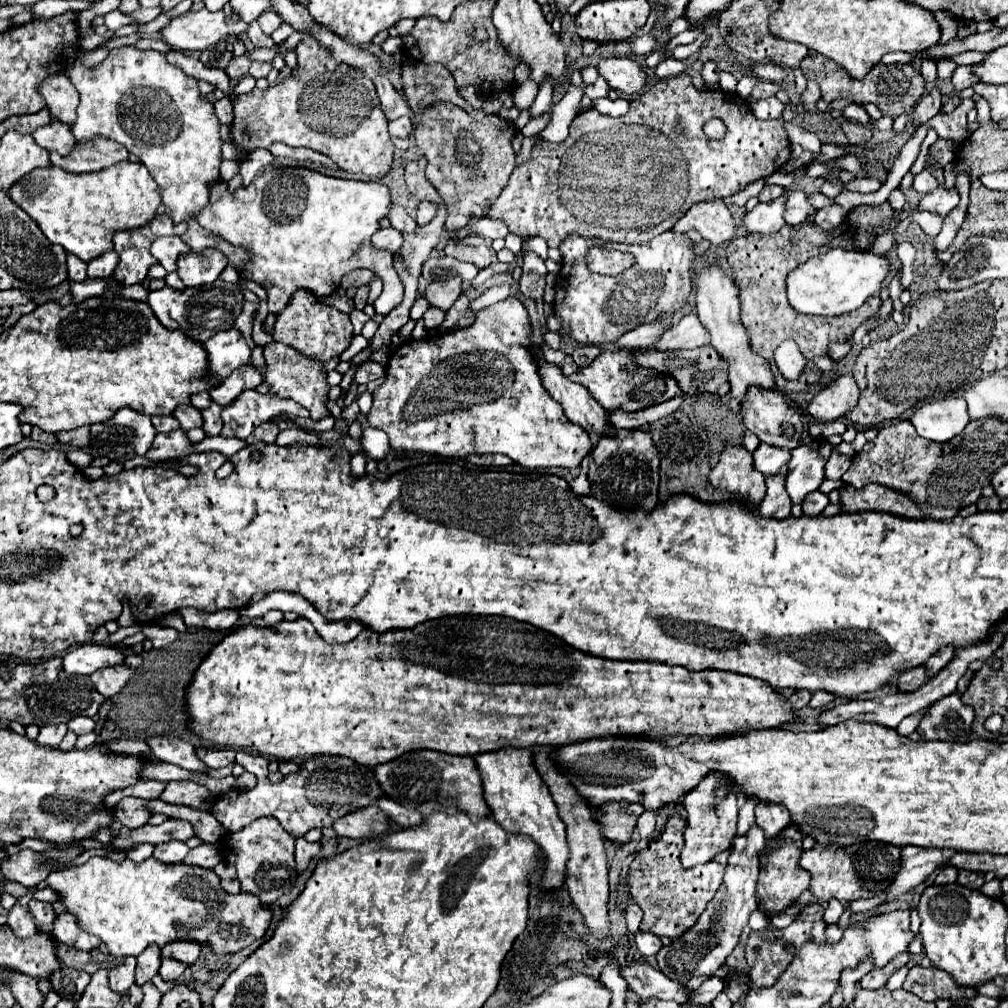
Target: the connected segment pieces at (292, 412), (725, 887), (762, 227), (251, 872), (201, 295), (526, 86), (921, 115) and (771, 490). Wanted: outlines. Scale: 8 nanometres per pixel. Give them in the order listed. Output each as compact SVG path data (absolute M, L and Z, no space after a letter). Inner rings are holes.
M255 389L241 393L233 403L225 405L221 411L221 419L223 419L221 437L247 439L257 425L269 421L279 411L287 413L291 419L309 417L309 411L305 407L301 407L299 403L293 403L289 399L261 395Z
M757 825L749 829L747 835L735 837L733 841L733 853L729 857L729 865L723 877L723 885L717 891L715 899L709 901L705 913L699 917L699 921L679 939L663 939L665 947L657 953L657 965L663 967L667 975L683 975L681 983L687 983L693 977L711 977L721 967L721 963L729 957L733 947L737 947L741 931L747 925L749 915L757 909L757 875L759 875L759 861L757 855L765 847L765 833L759 831ZM675 941L685 945L673 945ZM675 959L675 963L673 963Z
M783 193L775 201L759 203L753 211L747 211L741 217L743 227L749 233L773 233L773 231L779 231L785 225L785 221L783 221L785 199L787 199L787 193Z
M261 817L237 833L229 835L227 861L237 869L241 891L253 893L263 905L273 905L281 895L289 893L297 881L295 869L295 839L279 825L275 817Z
M217 279L213 285L193 287L193 289L189 287L189 289L181 289L181 291L165 285L159 291L151 291L147 303L153 309L155 317L161 321L161 325L165 325L171 331L179 329L189 339L193 339L197 343L205 343L215 333L227 331L233 327L233 323L243 307L243 293L237 285L225 283L223 279Z
M527 79L525 83L515 85L515 89L513 89L513 93L515 93L515 107L529 109L533 105L533 99L537 95L537 89L539 89L537 83L531 81L531 79Z
M931 89L927 95L921 97L921 101L917 103L915 111L913 111L913 119L917 125L927 123L931 117L935 117L941 111L943 105L943 95L939 89Z
M771 475L765 477L767 481L767 495L759 505L759 513L763 517L775 517L775 519L787 519L791 515L791 499L785 491L785 477Z

